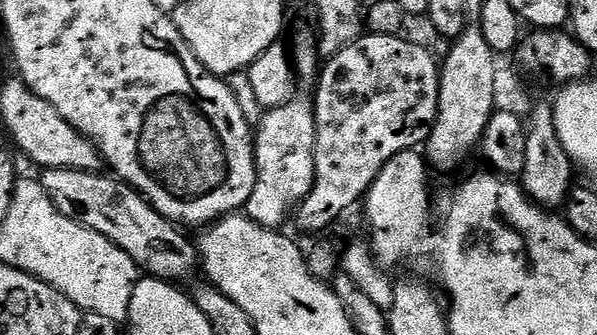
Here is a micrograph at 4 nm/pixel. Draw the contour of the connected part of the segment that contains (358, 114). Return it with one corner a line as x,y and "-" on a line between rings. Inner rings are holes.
382,33
358,36
356,41
344,45
338,53
324,62
319,75
317,97
313,113
317,116
315,135
315,183
295,214
295,222
309,233
321,233
332,227
348,209
362,204
363,198
375,179
395,155
416,150
429,140
439,111
441,70
439,61
429,49
408,41
405,35
392,37

